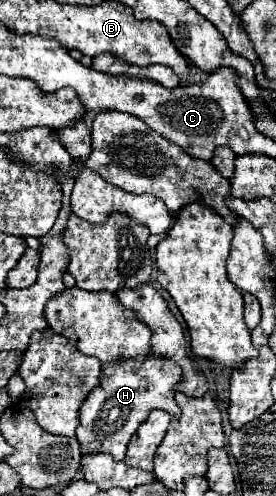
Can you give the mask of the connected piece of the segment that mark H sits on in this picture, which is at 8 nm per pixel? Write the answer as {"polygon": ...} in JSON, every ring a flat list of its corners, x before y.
{"polygon":[[151,353,145,363,119,361,119,365,103,365,101,385,91,391,79,409,79,427,75,437,81,445,81,453,109,453,115,461,121,461,131,435,147,419,151,409,165,409,171,415,179,415,179,407,173,399,175,381,179,381,179,367,169,361,155,361]]}

